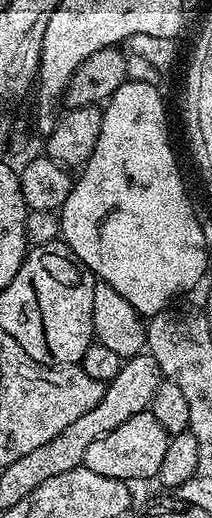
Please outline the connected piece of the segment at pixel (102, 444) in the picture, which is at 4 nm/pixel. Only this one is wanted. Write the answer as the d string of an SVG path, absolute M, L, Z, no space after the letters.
M145 411L134 415L134 419L126 419L122 427L114 427L110 435L94 439L94 443L86 447L83 468L98 471L98 475L106 475L119 481L144 481L147 477L159 475L160 468L168 457L168 441L170 445L170 435L164 430L162 423L154 419L151 411Z

